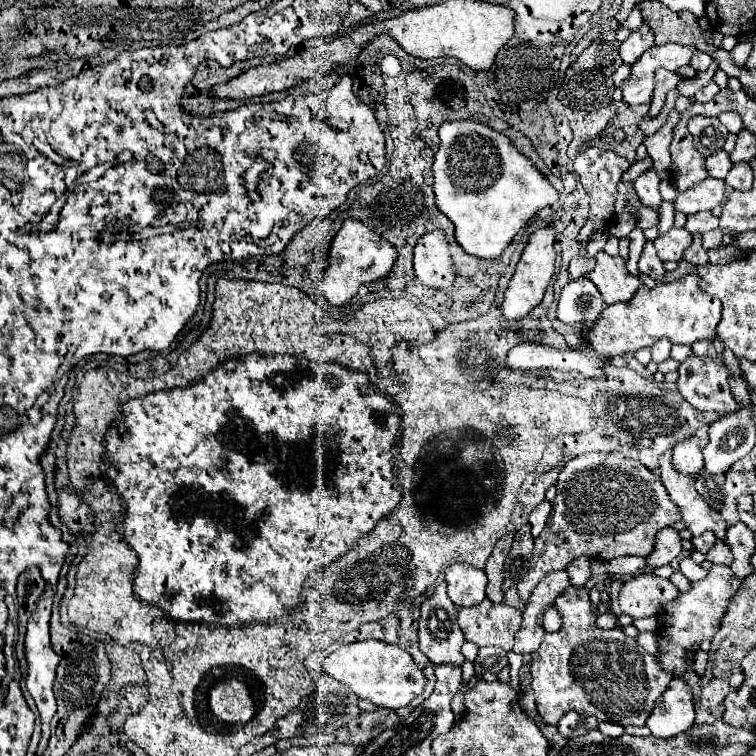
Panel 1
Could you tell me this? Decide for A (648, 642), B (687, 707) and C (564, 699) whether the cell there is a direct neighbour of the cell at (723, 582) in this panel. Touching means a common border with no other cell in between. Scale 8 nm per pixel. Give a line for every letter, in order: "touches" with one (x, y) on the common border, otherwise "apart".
A: touches (656, 643)
B: touches (685, 685)
C: touches (662, 669)

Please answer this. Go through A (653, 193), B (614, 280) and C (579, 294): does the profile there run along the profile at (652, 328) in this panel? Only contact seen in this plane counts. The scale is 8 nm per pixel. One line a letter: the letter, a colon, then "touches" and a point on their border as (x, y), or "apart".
A: apart
B: touches (627, 300)
C: touches (597, 316)

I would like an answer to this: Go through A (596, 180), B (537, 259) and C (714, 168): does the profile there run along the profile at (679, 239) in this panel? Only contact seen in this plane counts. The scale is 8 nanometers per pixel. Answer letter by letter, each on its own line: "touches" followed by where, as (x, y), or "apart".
A: apart
B: apart
C: apart

